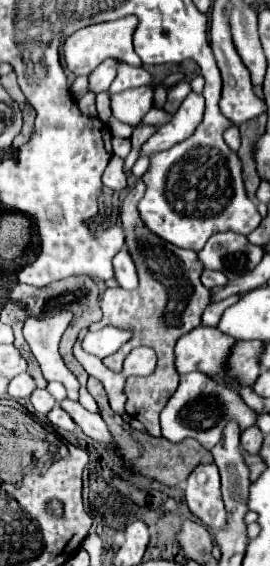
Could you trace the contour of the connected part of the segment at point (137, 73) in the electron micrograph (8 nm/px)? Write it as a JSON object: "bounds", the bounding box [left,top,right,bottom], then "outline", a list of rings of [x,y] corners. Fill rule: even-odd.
{"bounds":[108,62,156,96],"outline":[[[119,62],[117,66],[117,76],[111,84],[108,93],[110,96],[121,92],[121,90],[127,90],[127,88],[139,88],[139,86],[151,86],[156,87],[156,84],[151,78],[151,74],[141,68],[141,66],[131,66],[127,62]]]}

